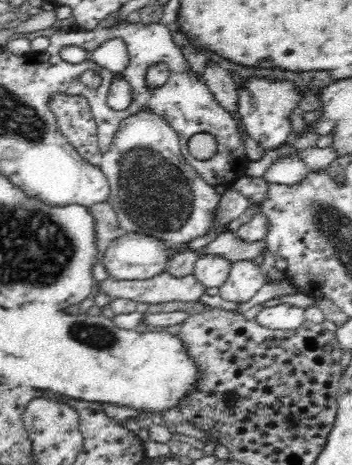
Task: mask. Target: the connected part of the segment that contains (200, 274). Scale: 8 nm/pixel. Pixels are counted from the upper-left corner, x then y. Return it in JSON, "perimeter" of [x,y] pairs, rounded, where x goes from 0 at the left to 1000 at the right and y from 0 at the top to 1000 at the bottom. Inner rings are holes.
{"perimeter":[[[582,540],[582,546],[568,546],[551,589],[565,598],[568,606],[588,611],[594,617],[625,619],[648,602],[662,568],[662,561],[631,551],[631,546]]]}

